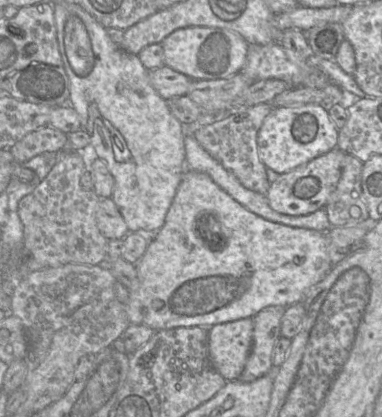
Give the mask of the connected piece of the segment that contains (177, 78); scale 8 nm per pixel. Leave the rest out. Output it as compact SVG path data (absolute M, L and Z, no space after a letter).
M168 66L149 71L149 80L156 92L165 100L188 93L192 79Z

